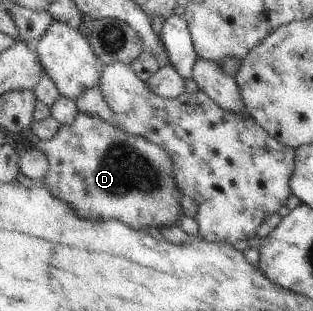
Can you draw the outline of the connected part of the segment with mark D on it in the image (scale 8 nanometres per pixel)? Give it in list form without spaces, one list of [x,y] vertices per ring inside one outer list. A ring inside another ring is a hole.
[[[78,111],[72,125],[61,124],[54,137],[49,140],[38,140],[36,148],[47,156],[47,161],[50,163],[47,176],[41,183],[54,197],[66,201],[66,204],[70,205],[82,219],[88,221],[116,219],[128,227],[143,230],[148,227],[178,226],[180,219],[185,217],[180,207],[183,195],[174,181],[170,155],[152,141],[124,133],[113,121],[104,121],[98,115],[88,115]]]

